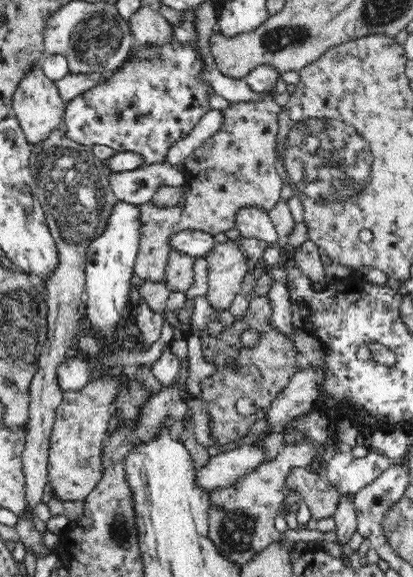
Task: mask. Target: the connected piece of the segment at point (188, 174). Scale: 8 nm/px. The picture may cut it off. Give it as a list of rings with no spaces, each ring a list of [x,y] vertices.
[[[265,96],[260,102],[237,102],[231,104],[224,112],[223,127],[207,141],[204,141],[181,164],[184,168],[186,196],[183,209],[179,206],[158,207],[149,203],[139,207],[139,249],[134,265],[134,272],[145,281],[161,283],[165,279],[168,253],[173,248],[171,236],[187,230],[201,230],[211,235],[227,231],[235,225],[235,215],[241,207],[257,206],[269,211],[281,199],[283,179],[275,170],[276,135],[278,132],[277,115],[282,111],[274,97]]]

